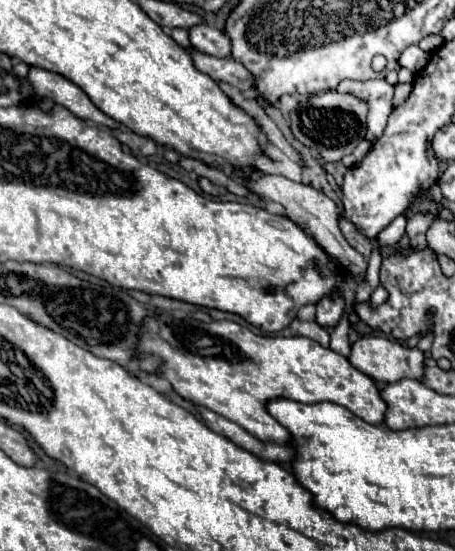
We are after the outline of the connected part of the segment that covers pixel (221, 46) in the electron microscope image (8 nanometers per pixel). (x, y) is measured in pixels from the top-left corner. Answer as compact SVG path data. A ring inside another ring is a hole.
M200 24L190 28L188 32L190 32L190 42L198 52L204 52L216 58L230 56L230 38L222 30L216 30L208 24Z

